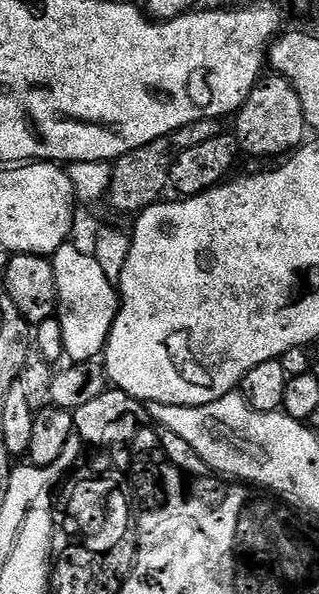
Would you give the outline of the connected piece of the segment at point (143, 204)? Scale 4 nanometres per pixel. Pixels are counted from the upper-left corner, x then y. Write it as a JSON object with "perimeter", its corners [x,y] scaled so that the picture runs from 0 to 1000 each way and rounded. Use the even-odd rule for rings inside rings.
{"perimeter":[[[639,199],[611,209],[586,209],[524,229],[498,229],[498,236],[473,236],[473,242],[448,242],[448,249],[423,249],[398,256],[351,274],[354,295],[335,340],[345,340],[373,359],[408,360],[408,364],[480,347],[514,328],[505,325],[524,320],[530,291],[558,263],[586,256],[586,249],[611,249],[611,242],[636,242],[649,236],[677,232],[696,219],[690,204]]]}

